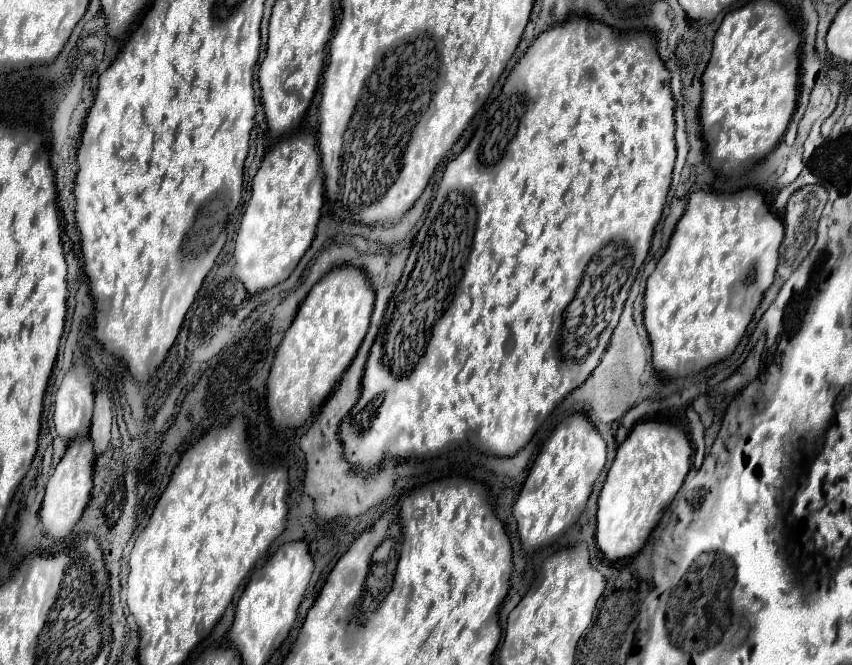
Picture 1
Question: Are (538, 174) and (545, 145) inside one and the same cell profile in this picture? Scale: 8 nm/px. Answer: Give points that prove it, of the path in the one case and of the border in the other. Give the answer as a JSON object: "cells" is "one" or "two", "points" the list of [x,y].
{"cells":"one","points":[[551,169]]}

